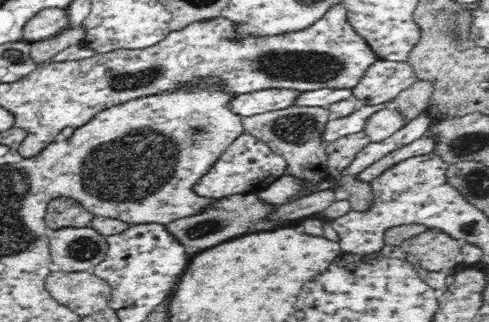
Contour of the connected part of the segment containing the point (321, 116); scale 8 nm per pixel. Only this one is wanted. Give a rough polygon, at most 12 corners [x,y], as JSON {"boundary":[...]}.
{"boundary":[[298,105],[241,118],[311,194],[332,176],[329,108]]}

